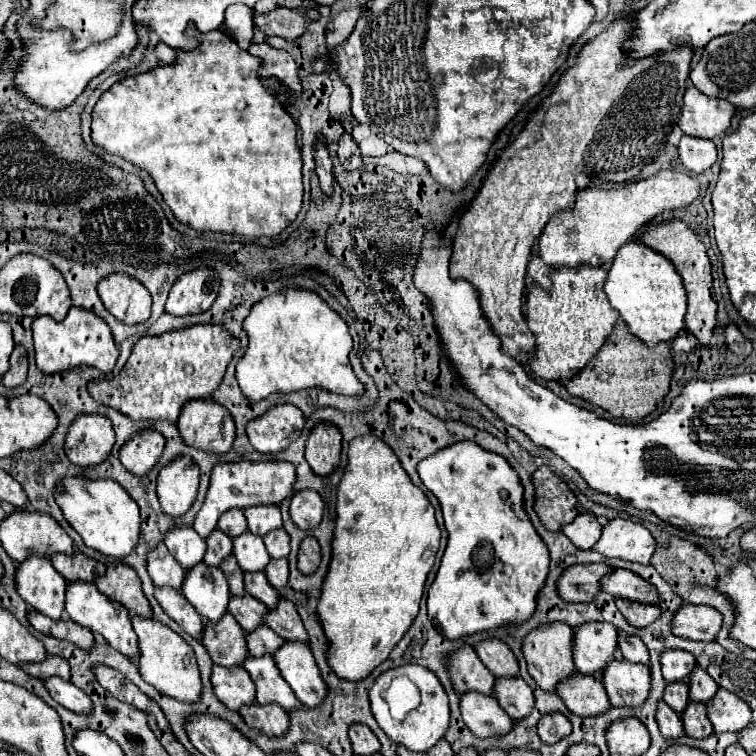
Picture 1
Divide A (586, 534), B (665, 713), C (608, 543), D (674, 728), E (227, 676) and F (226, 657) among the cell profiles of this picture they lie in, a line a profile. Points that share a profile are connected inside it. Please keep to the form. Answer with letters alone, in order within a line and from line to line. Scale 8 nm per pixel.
A
B D
C
E
F

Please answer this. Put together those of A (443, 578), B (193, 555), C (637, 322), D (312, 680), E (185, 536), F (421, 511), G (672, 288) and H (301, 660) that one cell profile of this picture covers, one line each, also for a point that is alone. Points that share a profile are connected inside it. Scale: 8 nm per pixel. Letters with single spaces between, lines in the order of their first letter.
A
B E
C G
D H
F

